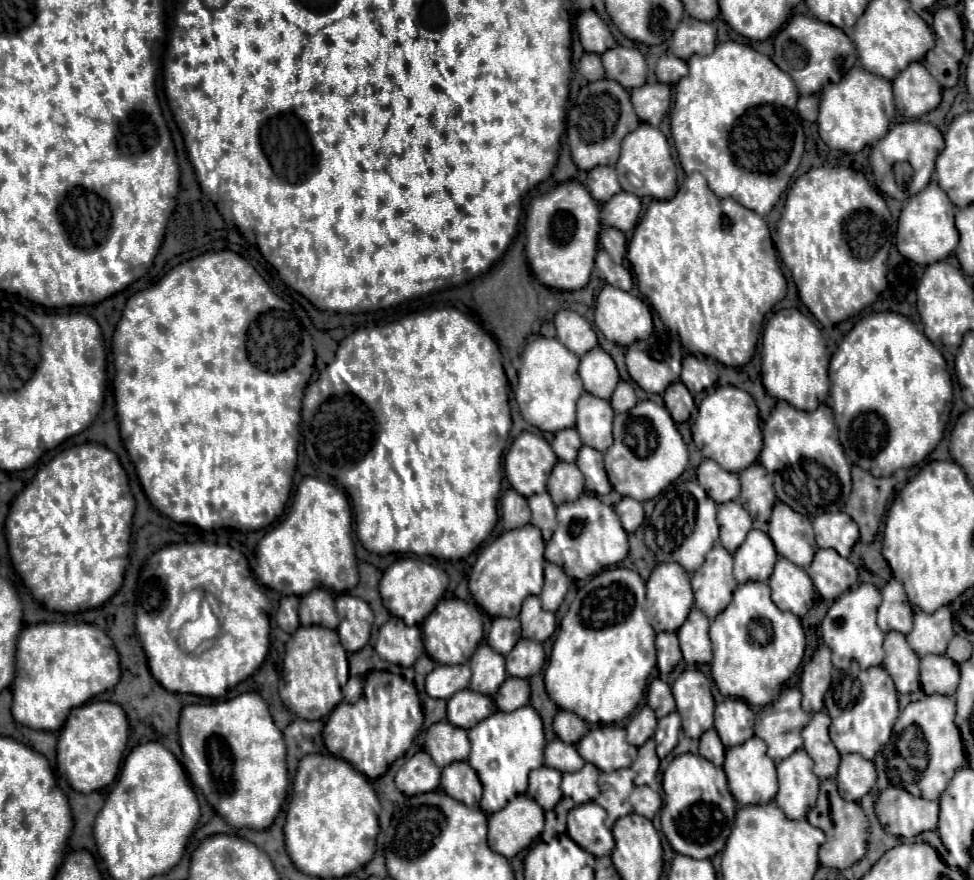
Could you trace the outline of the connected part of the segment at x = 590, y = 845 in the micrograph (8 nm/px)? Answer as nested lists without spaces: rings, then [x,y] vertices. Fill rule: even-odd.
[[[590,801],[574,807],[568,813],[568,835],[580,847],[584,847],[594,857],[604,857],[614,851],[612,831],[604,825],[606,811]]]

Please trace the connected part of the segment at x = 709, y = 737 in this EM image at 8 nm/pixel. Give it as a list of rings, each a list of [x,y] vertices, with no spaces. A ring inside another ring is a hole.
[[[714,729],[706,731],[700,737],[700,755],[708,761],[712,761],[716,767],[722,767],[724,763],[724,745],[720,743],[720,737],[716,735]]]

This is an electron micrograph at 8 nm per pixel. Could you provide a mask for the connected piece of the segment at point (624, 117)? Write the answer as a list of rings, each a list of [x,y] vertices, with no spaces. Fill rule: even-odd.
[[[602,79],[596,83],[588,83],[580,89],[574,107],[568,111],[568,145],[572,151],[572,159],[582,171],[590,171],[598,165],[616,165],[620,157],[620,143],[628,131],[634,131],[640,125],[640,119],[632,111],[630,95],[620,83]]]

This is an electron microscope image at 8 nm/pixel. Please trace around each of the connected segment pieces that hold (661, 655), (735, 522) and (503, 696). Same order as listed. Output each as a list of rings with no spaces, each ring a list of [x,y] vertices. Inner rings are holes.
[[[658,633],[656,649],[658,649],[658,669],[662,675],[668,675],[676,667],[676,663],[682,659],[676,633]]]
[[[722,503],[718,507],[718,525],[720,525],[720,543],[726,551],[734,553],[740,543],[744,543],[748,531],[752,529],[752,517],[740,503]]]
[[[506,677],[502,687],[498,689],[494,701],[496,701],[500,711],[516,711],[516,709],[528,705],[528,701],[530,701],[530,685],[528,685],[528,681],[526,679]]]

